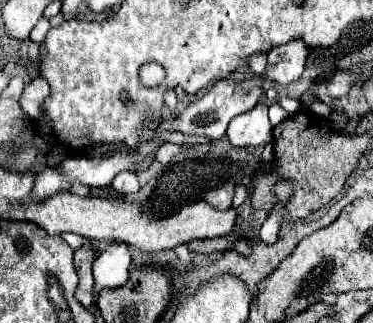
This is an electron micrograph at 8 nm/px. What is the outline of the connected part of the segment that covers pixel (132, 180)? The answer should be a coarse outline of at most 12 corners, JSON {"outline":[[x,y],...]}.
{"outline":[[119,172],[111,186],[119,194],[139,192],[137,174]]}

